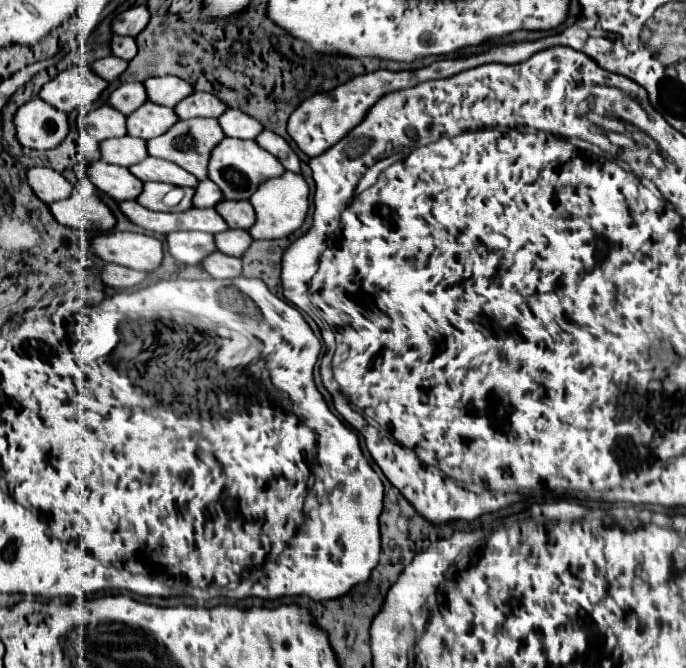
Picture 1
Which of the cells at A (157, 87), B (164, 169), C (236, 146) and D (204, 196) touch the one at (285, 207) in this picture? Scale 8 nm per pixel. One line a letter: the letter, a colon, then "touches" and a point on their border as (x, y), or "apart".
A: apart
B: apart
C: touches (263, 181)
D: apart

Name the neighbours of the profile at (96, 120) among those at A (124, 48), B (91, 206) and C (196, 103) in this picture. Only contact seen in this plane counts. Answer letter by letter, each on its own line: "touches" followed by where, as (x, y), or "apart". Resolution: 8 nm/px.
A: apart
B: apart
C: apart

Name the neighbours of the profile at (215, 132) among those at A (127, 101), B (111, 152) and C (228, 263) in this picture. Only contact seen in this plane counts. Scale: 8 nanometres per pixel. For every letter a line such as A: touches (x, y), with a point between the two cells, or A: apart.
A: apart
B: touches (144, 149)
C: apart

